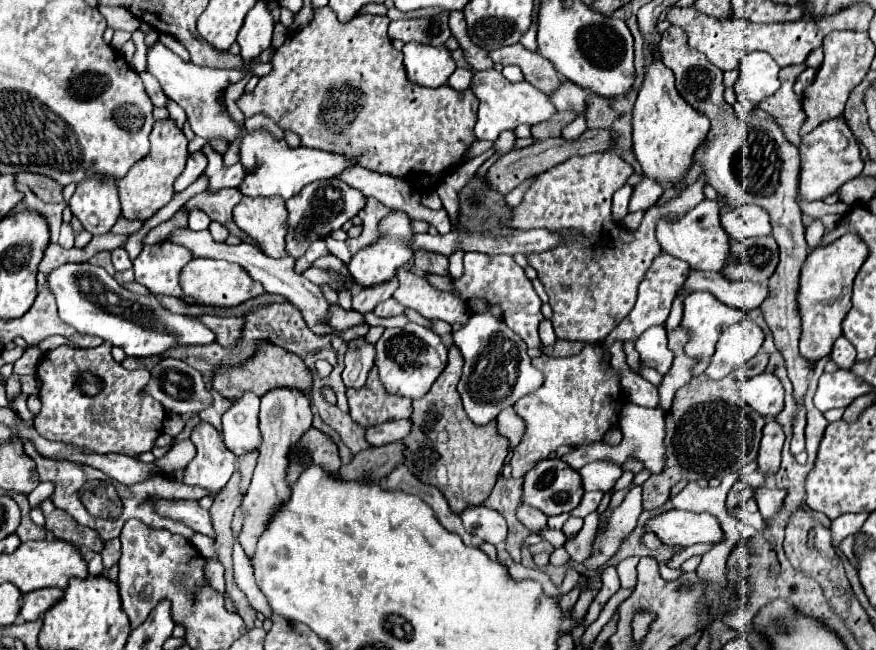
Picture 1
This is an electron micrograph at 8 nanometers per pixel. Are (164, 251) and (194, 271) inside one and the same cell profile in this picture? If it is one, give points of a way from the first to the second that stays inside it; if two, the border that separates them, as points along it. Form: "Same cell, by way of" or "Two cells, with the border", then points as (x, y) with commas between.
Two cells, with the border (194, 257), (180, 271), (180, 285), (182, 291), (185, 293), (185, 296), (192, 297), (195, 303)

